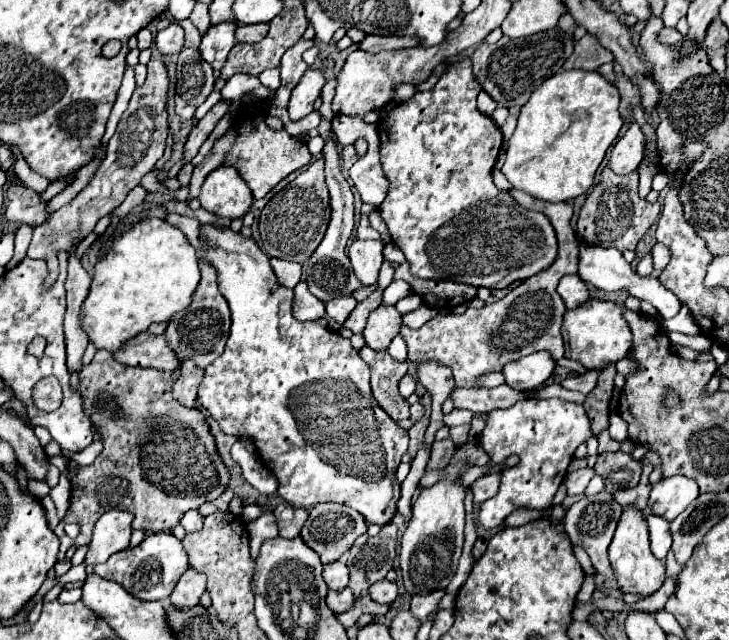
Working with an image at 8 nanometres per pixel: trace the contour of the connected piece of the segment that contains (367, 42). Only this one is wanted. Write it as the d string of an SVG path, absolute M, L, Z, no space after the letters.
M366 36L360 42L360 48L366 52L382 52L382 50L400 50L420 46L418 38L412 36Z

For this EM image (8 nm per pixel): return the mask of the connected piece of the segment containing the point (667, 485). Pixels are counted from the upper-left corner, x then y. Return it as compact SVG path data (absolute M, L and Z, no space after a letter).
M670 476L662 478L652 486L652 494L648 500L648 510L666 518L668 522L676 518L686 506L698 496L698 484L686 476Z

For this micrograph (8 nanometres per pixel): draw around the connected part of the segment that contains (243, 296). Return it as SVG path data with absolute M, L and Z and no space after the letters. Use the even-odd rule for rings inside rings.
M202 226L202 236L204 236L206 244L208 244L208 250L202 250L200 256L206 262L210 262L216 268L216 272L218 272L220 292L228 300L230 310L232 310L232 328L230 328L230 336L228 336L228 342L226 342L224 352L206 368L204 380L200 382L200 388L198 388L198 400L200 400L200 404L220 424L220 428L224 430L224 434L232 434L232 436L238 436L238 438L250 438L254 442L254 446L258 448L258 454L260 454L262 462L278 478L278 494L288 504L298 506L298 508L312 508L312 506L316 506L320 502L340 502L340 504L346 504L346 506L358 510L366 518L368 524L386 526L394 518L394 514L396 514L396 502L400 498L400 496L394 494L394 490L398 490L396 468L400 464L400 458L408 450L408 432L404 428L400 428L378 406L378 402L374 400L372 390L370 390L370 370L368 370L366 362L360 358L358 350L352 348L350 340L342 338L338 332L328 332L328 322L325 318L302 322L292 316L294 290L278 284L276 274L274 274L274 270L270 266L268 256L256 246L254 240L244 238L242 234L232 232L230 228L216 228L216 226Z

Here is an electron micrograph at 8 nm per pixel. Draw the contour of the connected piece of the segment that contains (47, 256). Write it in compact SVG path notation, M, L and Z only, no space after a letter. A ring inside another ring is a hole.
M162 60L148 62L148 76L140 88L134 90L126 112L120 118L116 134L108 142L108 154L100 168L96 170L90 184L66 206L58 212L50 214L50 218L34 228L34 236L30 242L28 256L42 258L48 265L48 276L44 280L44 290L48 290L58 276L57 253L70 246L72 238L85 238L96 226L96 222L110 214L116 206L124 202L128 192L140 184L144 174L148 174L156 162L162 158L166 148L166 134L168 134L168 70ZM64 246L64 248L60 248Z

